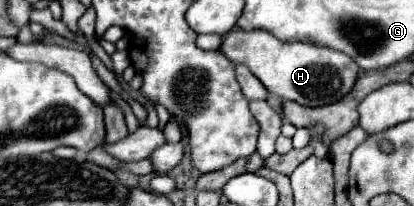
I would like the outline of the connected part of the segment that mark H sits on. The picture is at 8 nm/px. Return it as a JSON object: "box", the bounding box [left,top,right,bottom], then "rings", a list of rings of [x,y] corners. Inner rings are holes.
{"box":[220,28,360,106],"rings":[[[234,28],[226,34],[220,50],[228,60],[244,64],[266,86],[270,94],[282,96],[284,100],[294,100],[302,106],[324,106],[338,102],[352,90],[360,70],[358,64],[350,60],[350,56],[338,50],[310,42],[280,42],[270,32],[262,30],[246,32]]]}

